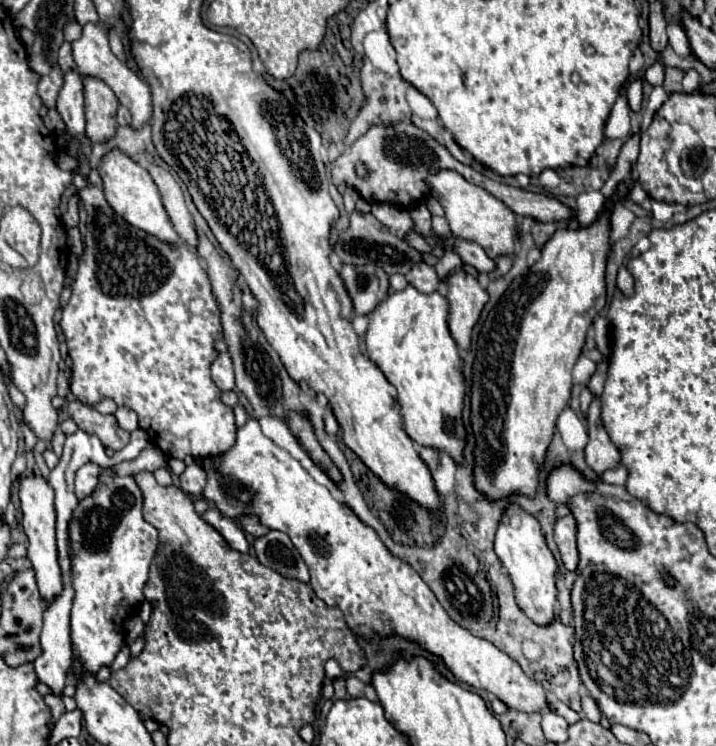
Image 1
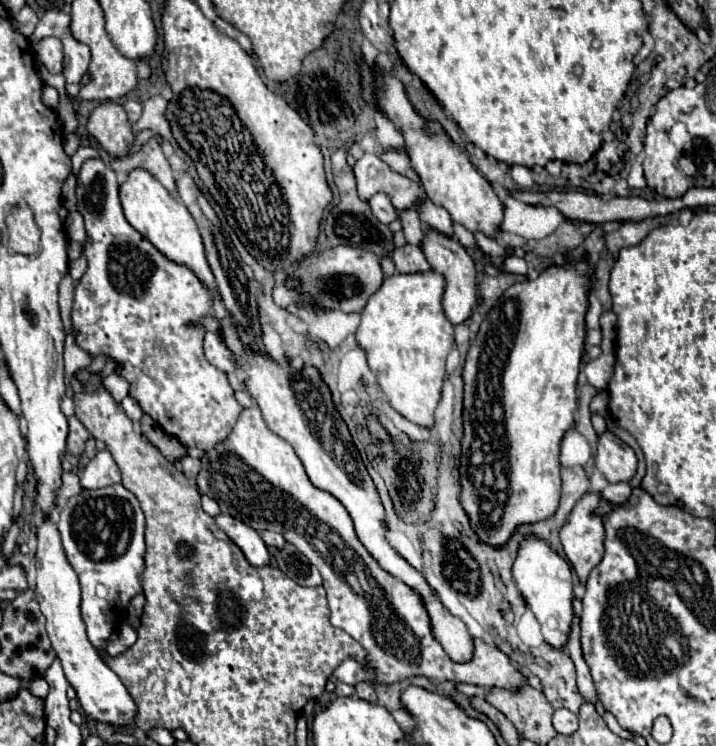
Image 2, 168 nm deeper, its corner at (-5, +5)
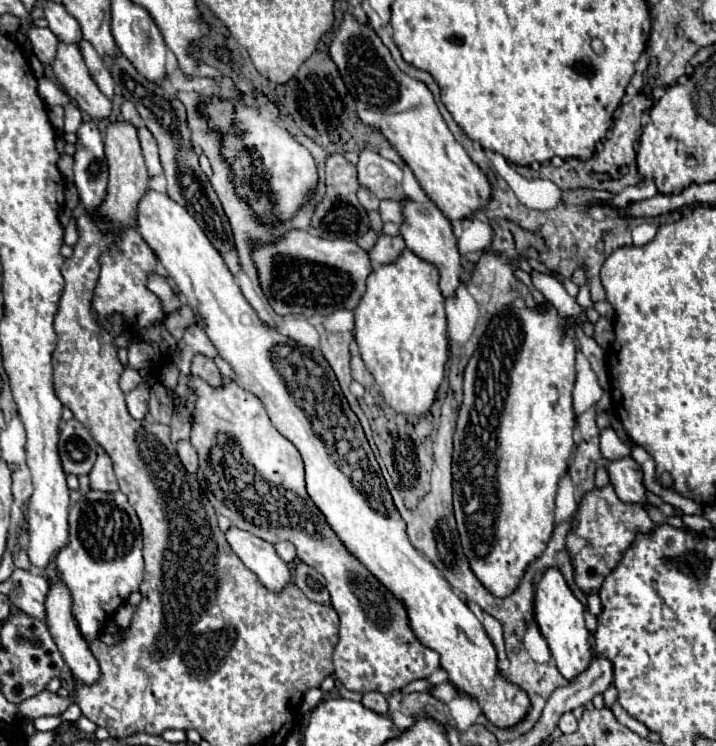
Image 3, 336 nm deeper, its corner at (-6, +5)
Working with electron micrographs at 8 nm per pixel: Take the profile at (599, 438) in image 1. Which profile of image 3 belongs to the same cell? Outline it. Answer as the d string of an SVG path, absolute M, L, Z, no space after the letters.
M622 457L614 461L606 461L606 471L610 475L610 483L614 485L618 497L628 503L642 505L644 497L644 483L642 483L642 469L632 457Z

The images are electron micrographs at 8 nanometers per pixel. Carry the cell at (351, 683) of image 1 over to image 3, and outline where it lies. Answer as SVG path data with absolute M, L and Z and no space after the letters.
M368 691L368 693L364 693L364 695L362 695L362 703L364 703L368 709L372 709L372 711L376 711L376 713L380 713L380 715L386 715L386 711L388 711L386 697L384 697L382 693L378 693L378 691Z

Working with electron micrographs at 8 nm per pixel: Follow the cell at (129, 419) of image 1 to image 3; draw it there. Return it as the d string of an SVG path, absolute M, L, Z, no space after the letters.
M140 383L136 389L132 389L126 395L126 407L134 419L144 419L148 413L148 399L150 399L150 387L146 383Z

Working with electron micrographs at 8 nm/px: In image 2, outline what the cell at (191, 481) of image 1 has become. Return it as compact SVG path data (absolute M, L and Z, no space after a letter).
M185 455L185 457L181 457L181 471L185 473L185 477L195 479L197 473L201 471L201 461L199 461L199 459L193 459L193 457L189 457L189 455Z

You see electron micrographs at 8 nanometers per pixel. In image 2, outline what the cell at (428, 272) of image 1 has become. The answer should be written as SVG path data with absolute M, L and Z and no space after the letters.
M405 245L395 249L395 253L391 255L397 273L417 273L417 271L429 271L429 263L423 255L423 251L417 245Z

